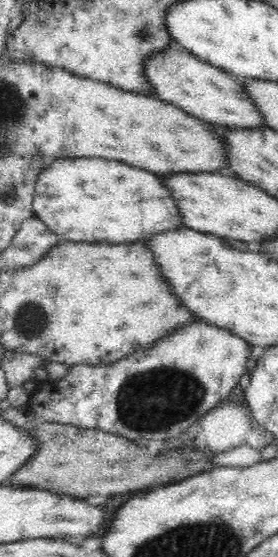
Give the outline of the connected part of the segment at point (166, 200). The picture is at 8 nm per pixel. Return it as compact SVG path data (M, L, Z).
M70 158L52 160L46 164L36 180L34 216L44 221L61 241L86 241L89 243L135 243L146 240L162 230L184 228L180 209L170 193L155 173L136 168L122 161L106 158Z

